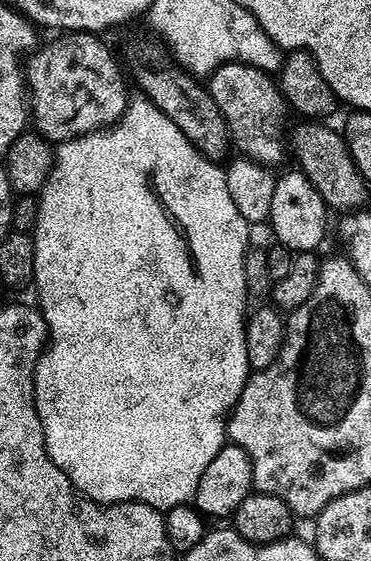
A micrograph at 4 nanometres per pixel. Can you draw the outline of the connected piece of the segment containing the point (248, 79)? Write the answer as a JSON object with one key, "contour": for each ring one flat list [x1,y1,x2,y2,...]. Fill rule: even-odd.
{"contour":[[227,62,210,75,206,89,226,120,233,147,245,158,253,158,266,167,276,168,284,158,284,150,286,154,284,113,289,113,290,107,273,75,244,62]]}

